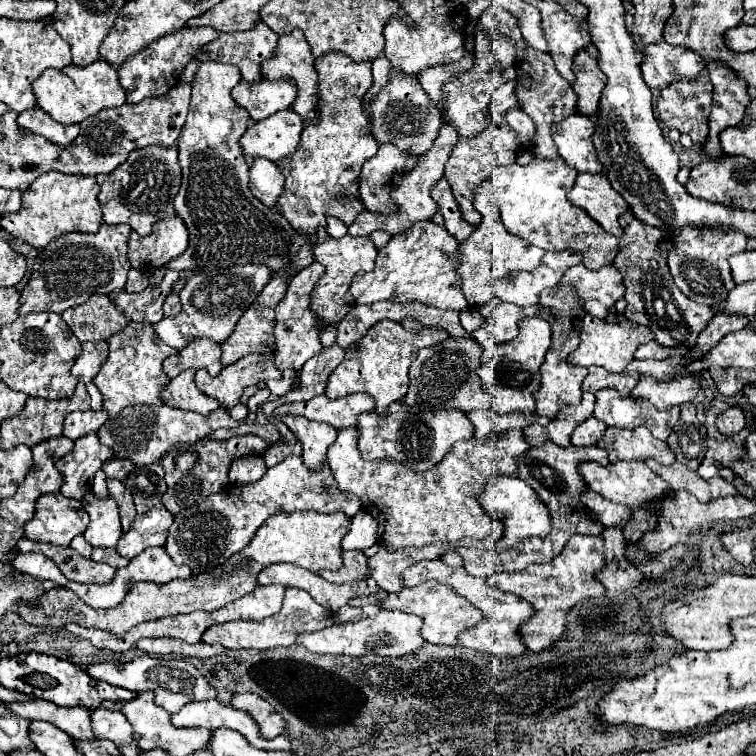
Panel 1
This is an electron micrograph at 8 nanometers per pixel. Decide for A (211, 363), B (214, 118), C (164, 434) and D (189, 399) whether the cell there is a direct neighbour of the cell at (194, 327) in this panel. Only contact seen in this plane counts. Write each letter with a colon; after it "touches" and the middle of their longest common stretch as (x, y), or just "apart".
A: touches (201, 337)
B: touches (233, 265)
C: touches (163, 340)
D: apart

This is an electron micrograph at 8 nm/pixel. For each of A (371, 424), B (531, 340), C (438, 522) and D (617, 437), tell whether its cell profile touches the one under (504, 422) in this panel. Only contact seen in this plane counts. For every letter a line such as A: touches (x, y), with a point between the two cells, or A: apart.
A: touches (471, 424)
B: touches (510, 412)
C: touches (498, 434)
D: apart

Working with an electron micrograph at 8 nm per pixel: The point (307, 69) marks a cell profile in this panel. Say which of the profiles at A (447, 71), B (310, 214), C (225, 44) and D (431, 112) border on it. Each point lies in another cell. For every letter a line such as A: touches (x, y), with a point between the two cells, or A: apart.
A: apart
B: touches (316, 93)
C: touches (268, 56)
D: apart

